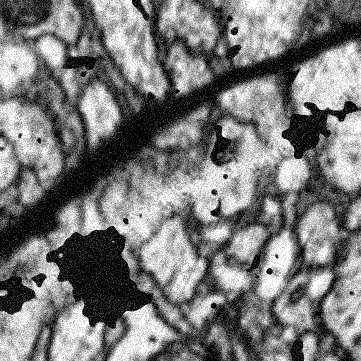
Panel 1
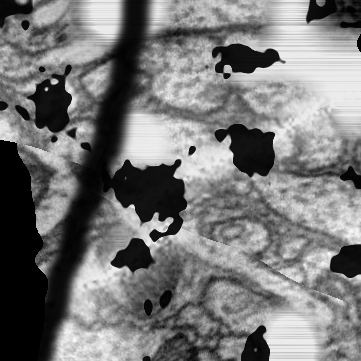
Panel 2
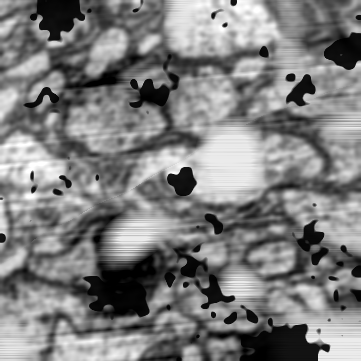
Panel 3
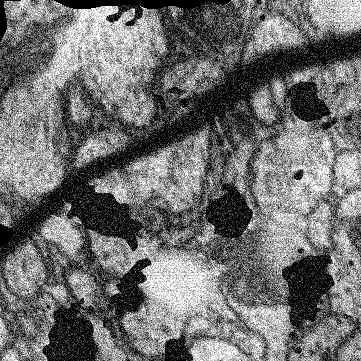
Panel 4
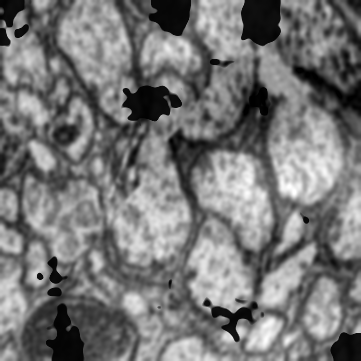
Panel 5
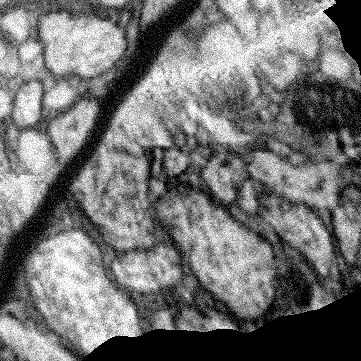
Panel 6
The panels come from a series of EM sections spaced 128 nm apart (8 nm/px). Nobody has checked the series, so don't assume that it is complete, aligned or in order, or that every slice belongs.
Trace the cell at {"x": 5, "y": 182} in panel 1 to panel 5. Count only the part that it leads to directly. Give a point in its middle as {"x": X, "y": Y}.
{"x": 2, "y": 202}

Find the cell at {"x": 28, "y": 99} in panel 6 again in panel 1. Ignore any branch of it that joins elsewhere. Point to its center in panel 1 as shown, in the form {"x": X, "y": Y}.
{"x": 246, "y": 241}

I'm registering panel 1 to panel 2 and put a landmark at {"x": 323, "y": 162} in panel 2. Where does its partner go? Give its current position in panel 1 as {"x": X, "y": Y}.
{"x": 167, "y": 12}

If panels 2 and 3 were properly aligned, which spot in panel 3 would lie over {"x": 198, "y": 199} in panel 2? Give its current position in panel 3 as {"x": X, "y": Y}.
{"x": 229, "y": 223}

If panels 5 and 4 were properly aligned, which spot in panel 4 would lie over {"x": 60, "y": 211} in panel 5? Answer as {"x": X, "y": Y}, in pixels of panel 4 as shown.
{"x": 287, "y": 179}

